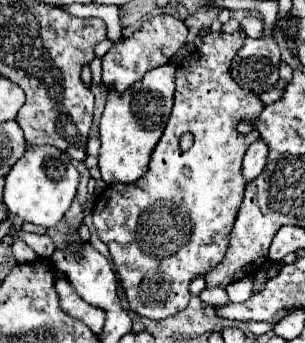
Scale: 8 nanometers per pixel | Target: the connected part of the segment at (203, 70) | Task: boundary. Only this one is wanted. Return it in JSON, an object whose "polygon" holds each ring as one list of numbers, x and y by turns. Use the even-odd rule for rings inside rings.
{"polygon":[[218,31,202,37,202,43,196,47,196,51,190,57,186,57,176,69,174,109,162,139,158,141,150,157,148,171,142,175,142,179,130,185,108,185,94,203,92,221,98,229,100,239,110,249,114,267,128,295,130,309,140,317,166,319,182,311,190,299,188,283,194,277,212,271,226,255,228,235,240,209,246,187,246,179,242,175,242,157,250,143,260,137,256,129,252,129,246,135,240,135,236,131,236,125,240,121,254,121,264,109,260,97,254,91,238,87,238,83,230,75,230,63,240,51,244,39,244,31,232,35],[184,133,194,135,194,145,186,151,180,149,180,137]]}

